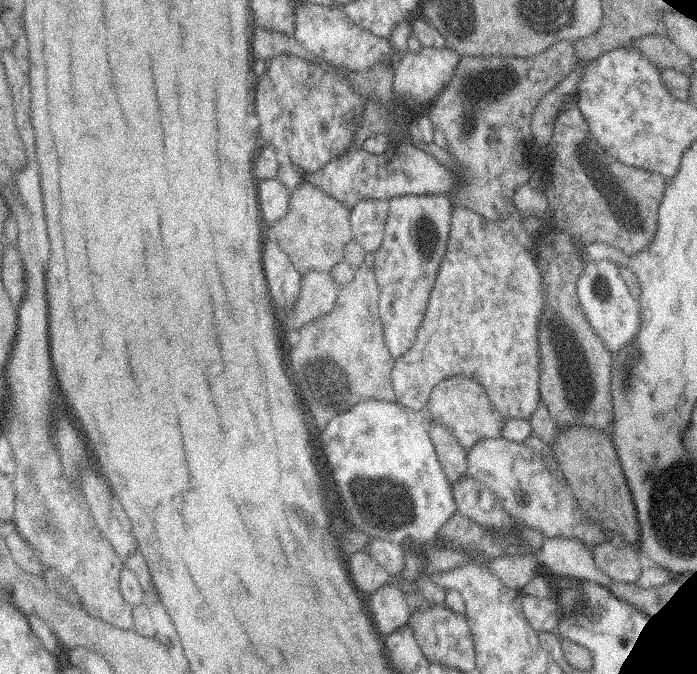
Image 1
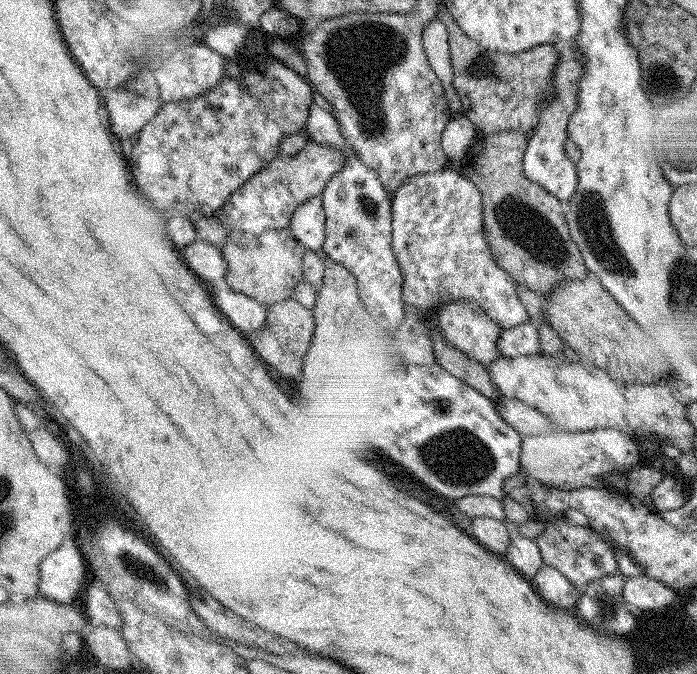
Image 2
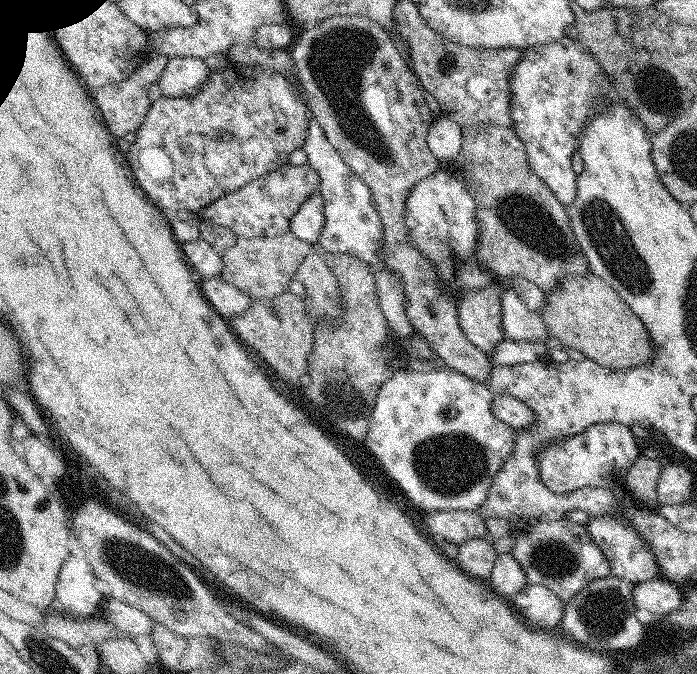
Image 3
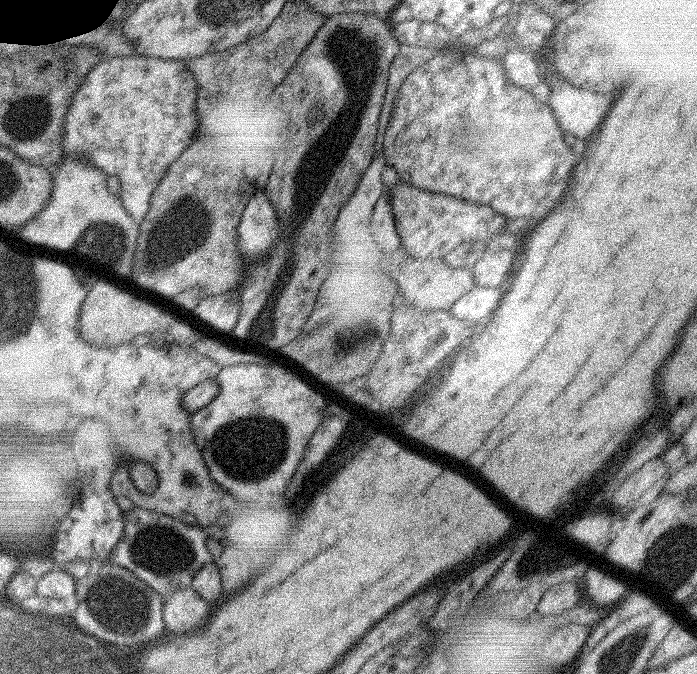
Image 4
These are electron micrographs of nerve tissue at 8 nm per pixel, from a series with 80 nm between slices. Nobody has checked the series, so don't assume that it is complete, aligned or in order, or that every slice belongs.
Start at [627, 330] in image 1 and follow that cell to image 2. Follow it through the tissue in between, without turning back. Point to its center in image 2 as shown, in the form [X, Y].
[544, 159]

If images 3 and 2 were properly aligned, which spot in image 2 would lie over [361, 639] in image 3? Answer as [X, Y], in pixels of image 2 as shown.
[375, 625]

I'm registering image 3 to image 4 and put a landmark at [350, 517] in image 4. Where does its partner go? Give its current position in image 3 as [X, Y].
[353, 531]

